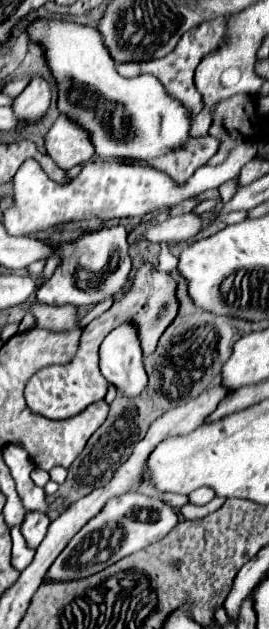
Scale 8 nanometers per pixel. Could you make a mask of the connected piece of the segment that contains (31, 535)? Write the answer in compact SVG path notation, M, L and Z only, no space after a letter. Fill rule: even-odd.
M29 512L25 516L25 522L21 526L21 534L27 542L29 548L37 548L41 544L41 540L47 534L47 526L49 526L49 518L47 514L39 514L39 512Z

